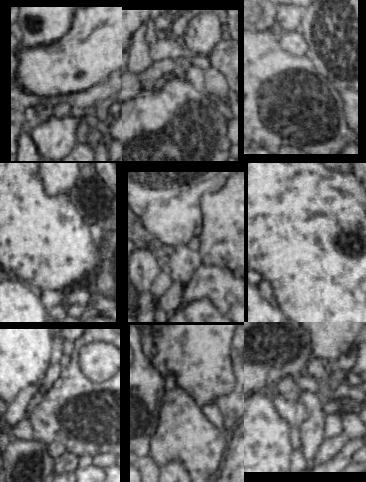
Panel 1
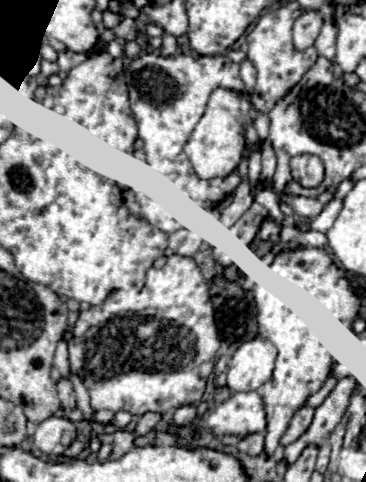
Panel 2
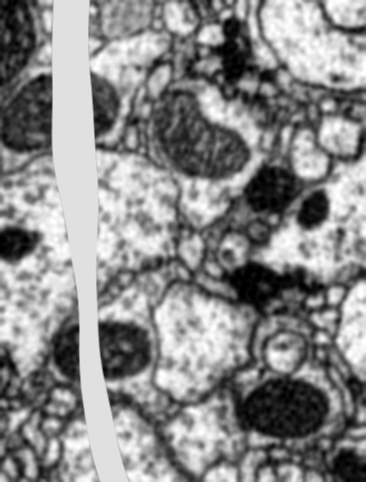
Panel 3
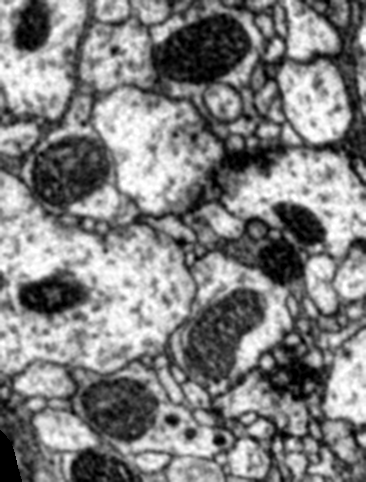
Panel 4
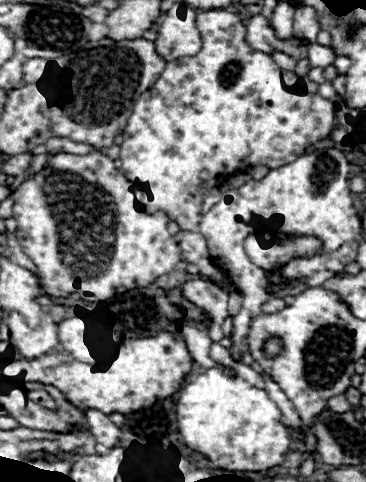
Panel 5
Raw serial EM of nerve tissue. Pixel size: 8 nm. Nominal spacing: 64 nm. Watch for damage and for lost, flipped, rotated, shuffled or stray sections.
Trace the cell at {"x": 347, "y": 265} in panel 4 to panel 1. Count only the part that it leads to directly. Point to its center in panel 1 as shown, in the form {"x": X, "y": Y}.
{"x": 55, "y": 141}

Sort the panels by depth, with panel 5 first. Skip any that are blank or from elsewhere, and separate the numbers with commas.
5, 2, 1, 3, 4

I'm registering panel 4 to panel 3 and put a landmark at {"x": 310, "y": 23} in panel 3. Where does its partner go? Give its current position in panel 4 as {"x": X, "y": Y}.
{"x": 365, "y": 400}

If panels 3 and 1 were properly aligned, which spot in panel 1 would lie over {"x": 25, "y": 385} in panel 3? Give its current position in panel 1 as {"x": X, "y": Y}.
{"x": 329, "y": 373}

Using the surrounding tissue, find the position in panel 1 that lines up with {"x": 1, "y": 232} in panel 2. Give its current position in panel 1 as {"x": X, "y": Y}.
{"x": 350, "y": 188}

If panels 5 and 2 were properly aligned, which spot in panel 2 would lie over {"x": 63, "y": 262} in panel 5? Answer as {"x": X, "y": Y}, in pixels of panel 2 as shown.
{"x": 173, "y": 373}

